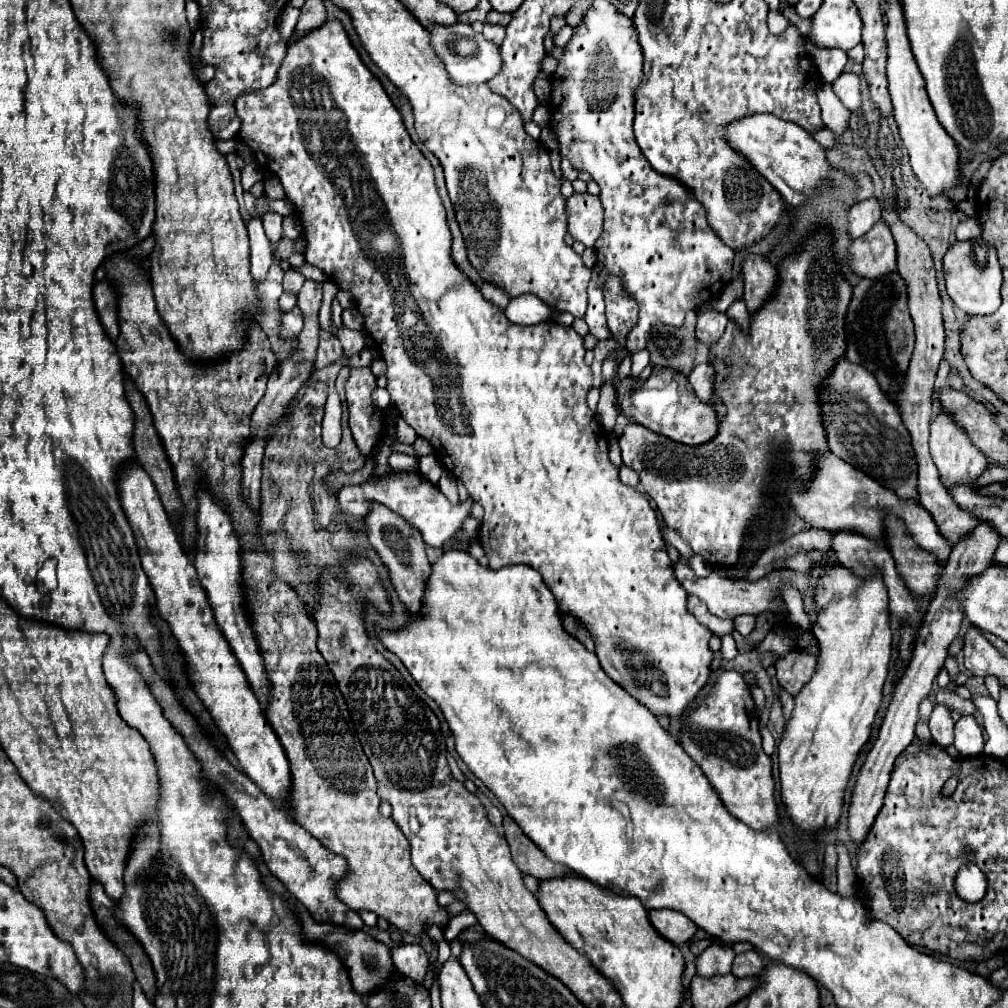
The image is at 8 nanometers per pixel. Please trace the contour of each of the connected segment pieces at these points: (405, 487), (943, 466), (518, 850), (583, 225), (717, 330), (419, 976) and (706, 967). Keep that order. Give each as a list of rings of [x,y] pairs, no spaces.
[[[390,473],[388,477],[380,477],[378,483],[348,485],[336,495],[336,499],[338,499],[340,511],[344,515],[352,515],[352,517],[364,517],[372,503],[388,505],[388,509],[402,515],[412,527],[416,527],[422,533],[424,543],[428,543],[430,547],[442,547],[444,543],[456,539],[464,519],[470,515],[472,505],[474,505],[474,501],[470,497],[458,505],[452,505],[440,493],[440,489],[436,485],[432,485],[428,479],[424,479],[418,473]]]
[[[942,407],[936,419],[930,423],[930,453],[940,471],[940,479],[946,487],[952,483],[972,483],[988,465],[984,453],[970,441],[968,433]]]
[[[504,817],[504,831],[506,831],[506,841],[510,845],[510,851],[512,851],[512,861],[522,873],[534,875],[538,879],[552,879],[554,875],[560,877],[560,875],[570,873],[566,867],[552,863],[540,851],[540,847],[534,841],[530,841],[510,817]]]
[[[574,193],[566,201],[566,217],[568,217],[568,233],[586,247],[594,247],[602,231],[600,197],[590,193]]]
[[[708,309],[702,311],[698,315],[698,325],[696,325],[696,337],[700,341],[704,341],[706,345],[712,345],[716,339],[720,339],[720,335],[724,333],[728,323],[728,315],[720,313],[716,309]]]
[[[416,943],[400,945],[400,947],[392,949],[392,961],[396,963],[396,969],[402,975],[408,975],[416,983],[422,983],[428,973],[428,955]]]
[[[714,941],[698,957],[698,961],[696,961],[696,973],[700,977],[714,977],[714,975],[730,973],[734,957],[736,957],[736,953],[732,951],[730,945],[726,945],[726,943],[722,945],[722,943]]]

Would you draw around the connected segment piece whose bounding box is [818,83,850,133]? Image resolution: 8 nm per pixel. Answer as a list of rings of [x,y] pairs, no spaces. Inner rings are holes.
[[[822,83],[822,93],[818,93],[818,103],[822,109],[822,121],[834,131],[842,133],[848,127],[850,111],[840,103],[840,99],[832,93],[830,85]]]

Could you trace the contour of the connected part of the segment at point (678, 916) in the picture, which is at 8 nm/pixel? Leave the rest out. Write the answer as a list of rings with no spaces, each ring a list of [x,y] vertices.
[[[660,909],[660,911],[648,911],[648,913],[656,931],[676,945],[690,941],[698,931],[696,923],[690,921],[684,913],[678,913],[672,909]]]

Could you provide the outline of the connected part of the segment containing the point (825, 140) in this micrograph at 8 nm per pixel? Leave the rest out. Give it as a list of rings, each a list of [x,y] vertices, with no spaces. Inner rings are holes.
[[[824,127],[812,134],[812,137],[820,143],[825,149],[832,148],[836,144],[836,140],[834,137],[833,132],[827,128]]]

